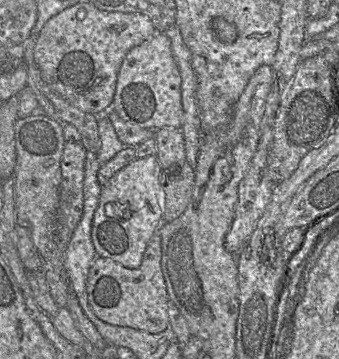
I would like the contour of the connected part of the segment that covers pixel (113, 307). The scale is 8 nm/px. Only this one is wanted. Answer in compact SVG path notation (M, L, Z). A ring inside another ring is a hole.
M159 233L150 239L139 268L131 269L106 257L97 257L89 271L87 291L89 304L102 321L158 334L170 327L169 299L162 271L162 241Z

